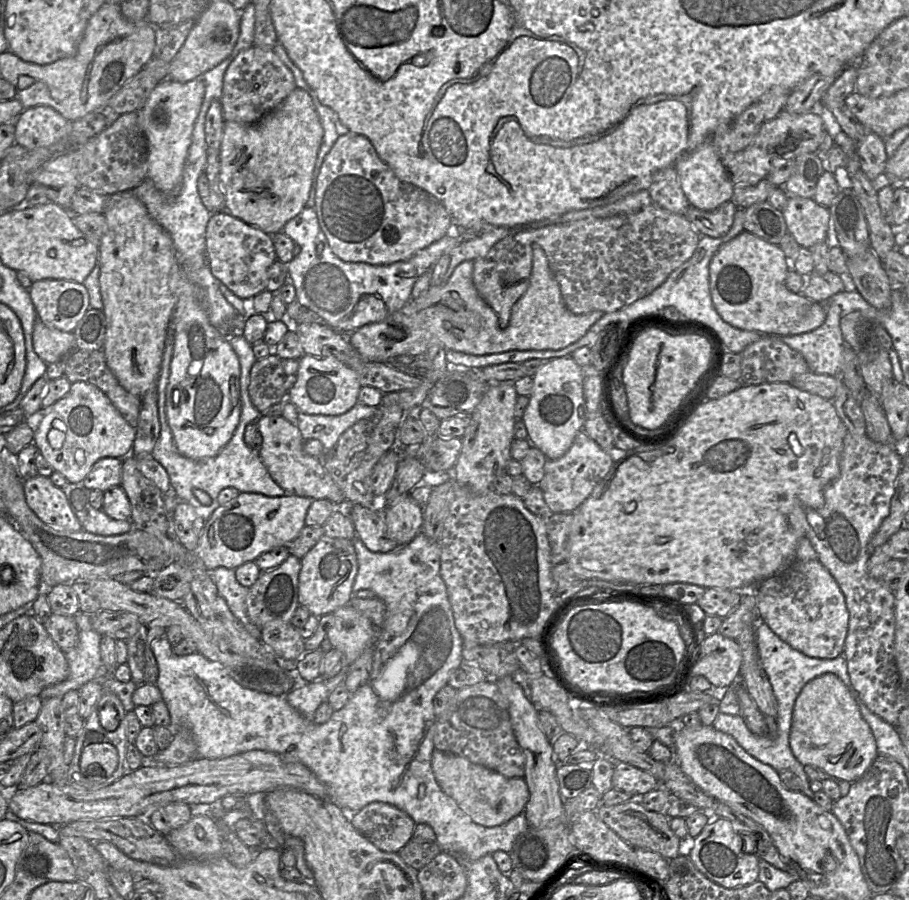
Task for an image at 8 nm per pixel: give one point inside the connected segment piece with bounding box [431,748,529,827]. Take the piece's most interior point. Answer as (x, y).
(490, 799)

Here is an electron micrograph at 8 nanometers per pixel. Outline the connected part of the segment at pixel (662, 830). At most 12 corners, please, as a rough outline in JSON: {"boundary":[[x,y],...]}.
{"boundary":[[637,801],[596,813],[632,847],[680,855],[671,818]]}

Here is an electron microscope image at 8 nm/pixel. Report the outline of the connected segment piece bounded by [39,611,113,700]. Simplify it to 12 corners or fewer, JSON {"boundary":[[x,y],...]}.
{"boundary":[[80,611],[75,648],[65,653],[69,675],[45,687],[41,700],[78,691],[113,676],[102,662],[102,635]]}

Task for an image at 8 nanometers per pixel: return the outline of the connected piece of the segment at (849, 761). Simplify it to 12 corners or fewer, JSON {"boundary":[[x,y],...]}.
{"boundary":[[814,678],[794,705],[803,766],[860,779],[878,757],[846,685]]}

